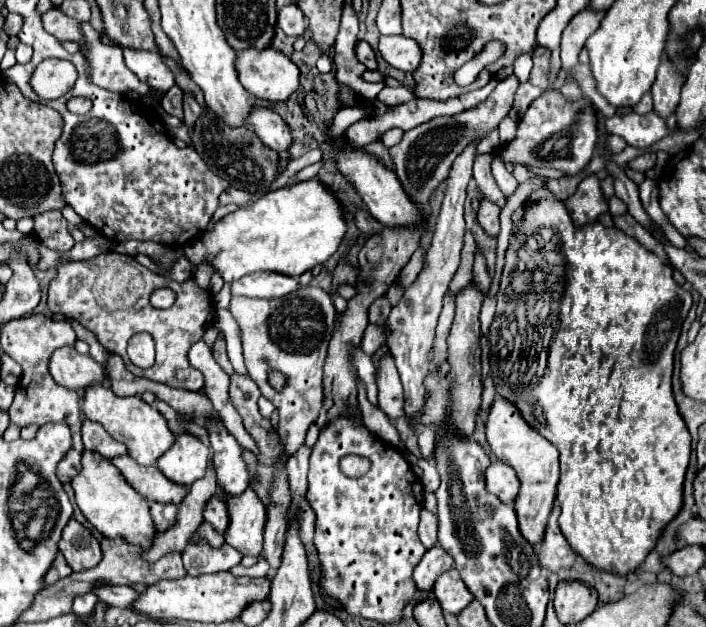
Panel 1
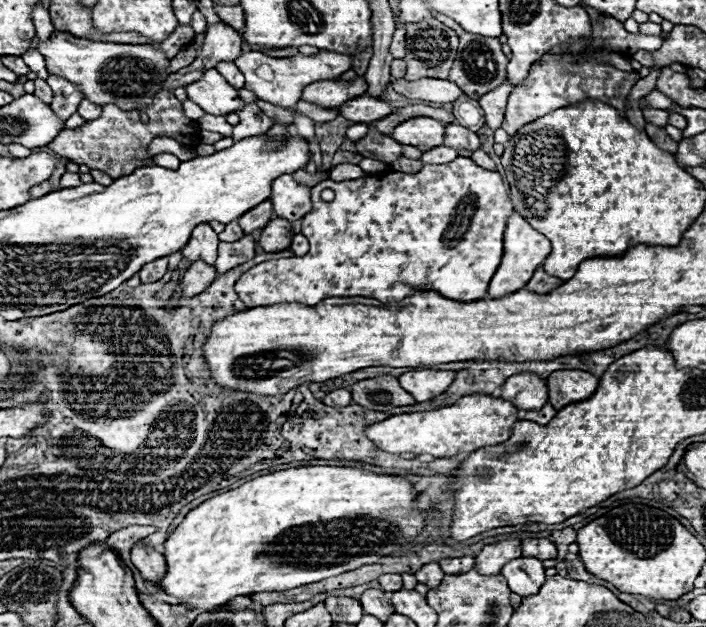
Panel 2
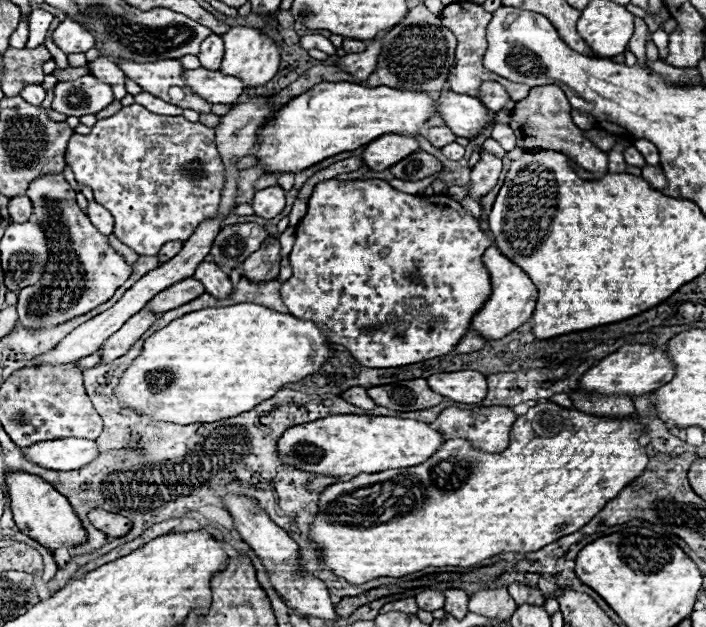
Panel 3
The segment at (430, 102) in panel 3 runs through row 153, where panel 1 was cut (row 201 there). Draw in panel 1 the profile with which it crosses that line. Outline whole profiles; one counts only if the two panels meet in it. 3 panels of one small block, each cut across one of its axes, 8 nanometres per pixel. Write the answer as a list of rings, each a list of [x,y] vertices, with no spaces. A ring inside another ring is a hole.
[[[318,178],[304,180],[304,182],[294,182],[290,186],[278,188],[274,192],[264,194],[258,202],[252,206],[238,208],[236,212],[226,214],[220,222],[214,224],[214,230],[204,234],[202,238],[196,238],[184,246],[184,254],[188,260],[198,266],[202,260],[208,260],[216,272],[226,282],[234,282],[246,274],[258,272],[258,270],[270,270],[270,272],[280,272],[298,278],[302,272],[324,264],[340,246],[340,242],[346,236],[346,216],[344,208],[340,206],[340,198],[336,192],[320,182]]]

